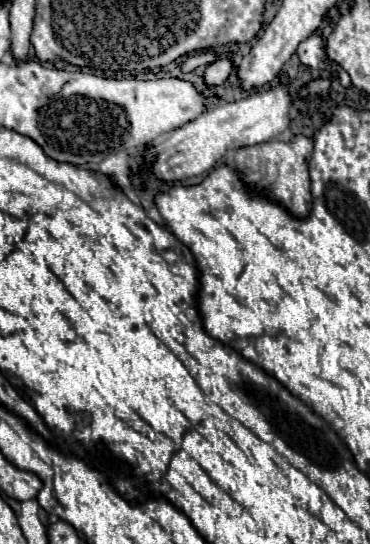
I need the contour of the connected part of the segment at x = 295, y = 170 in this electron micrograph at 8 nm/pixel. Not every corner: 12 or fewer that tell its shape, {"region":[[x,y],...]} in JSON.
{"region":[[312,140],[238,148],[246,184],[294,216],[312,206]]}

